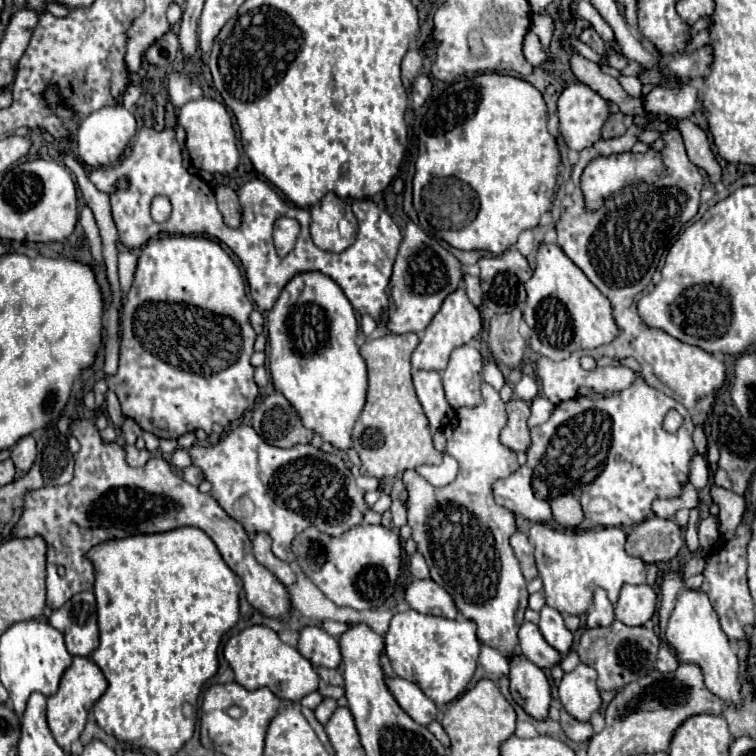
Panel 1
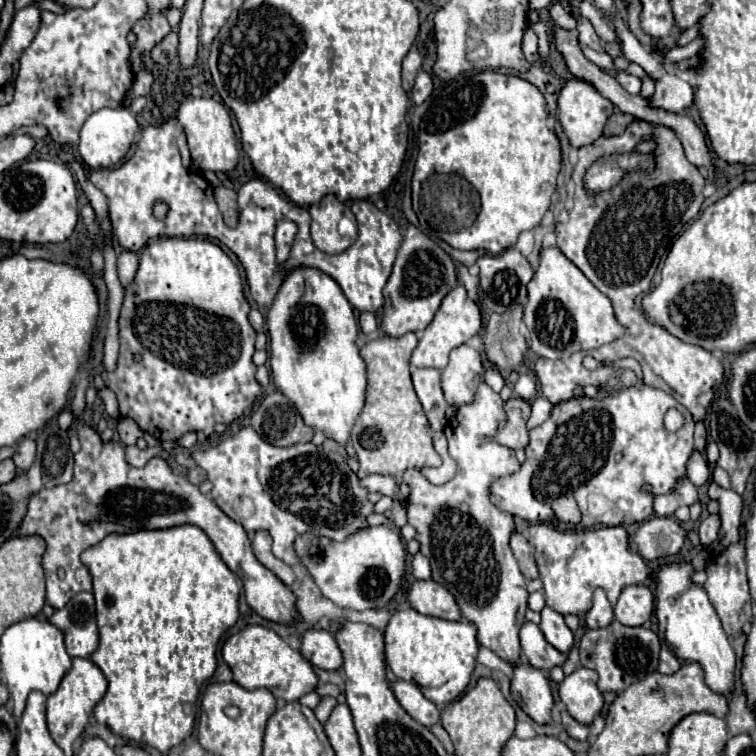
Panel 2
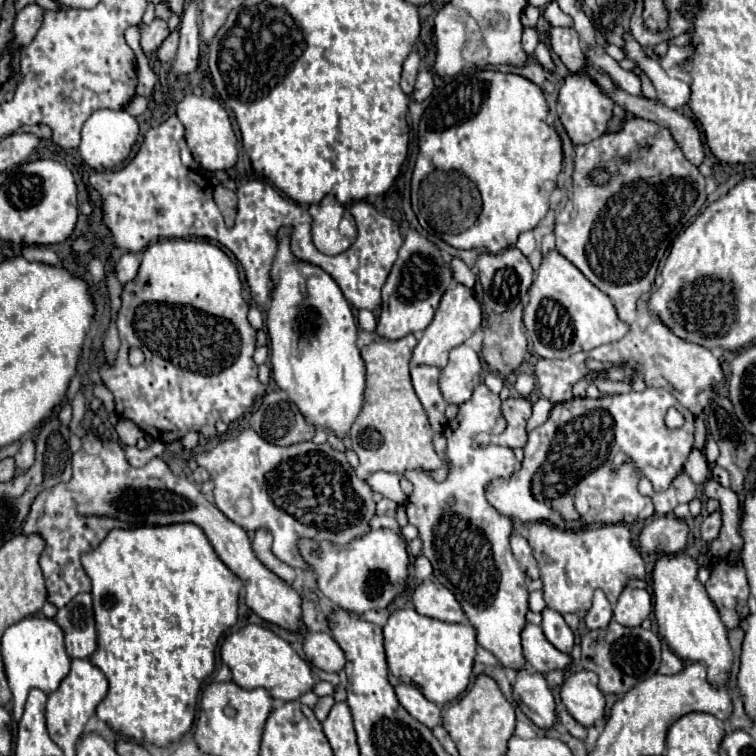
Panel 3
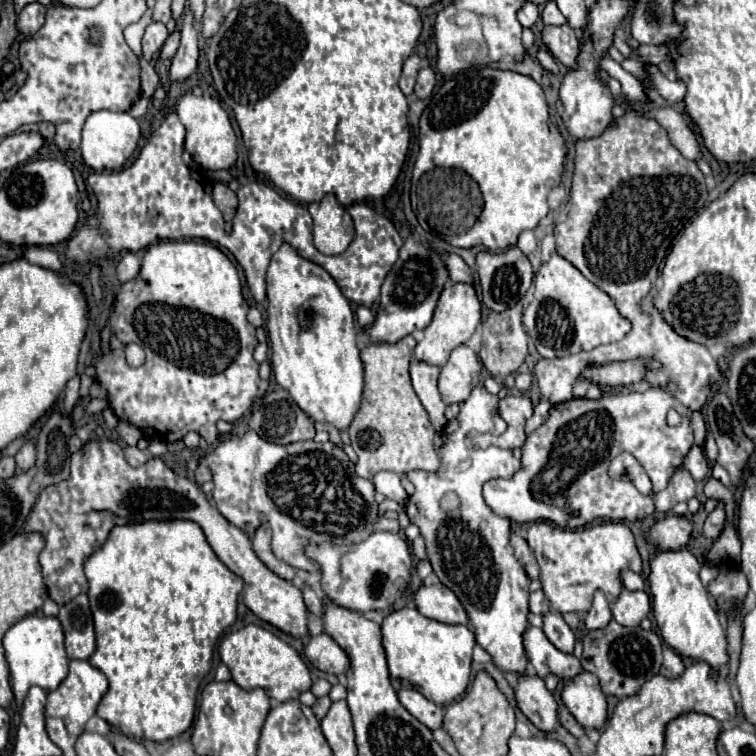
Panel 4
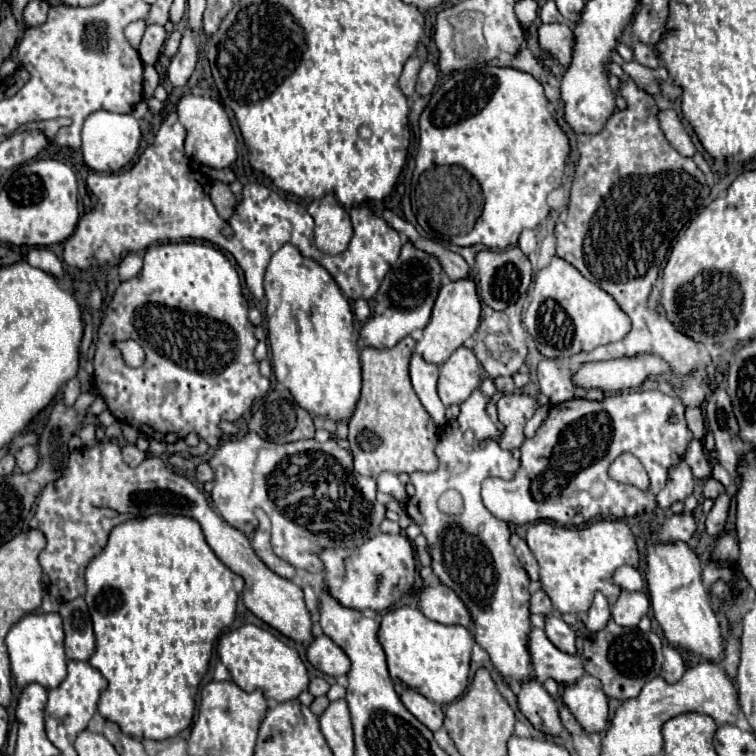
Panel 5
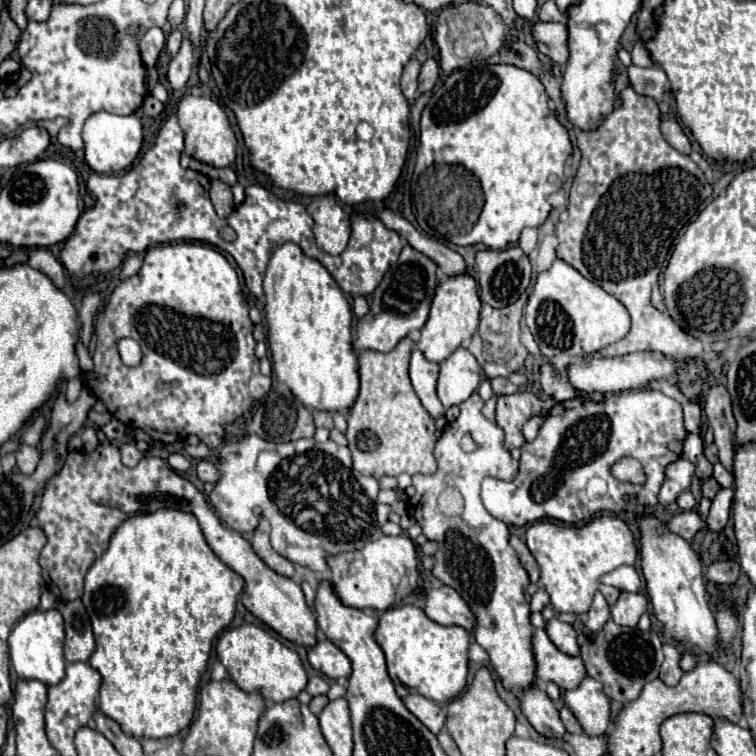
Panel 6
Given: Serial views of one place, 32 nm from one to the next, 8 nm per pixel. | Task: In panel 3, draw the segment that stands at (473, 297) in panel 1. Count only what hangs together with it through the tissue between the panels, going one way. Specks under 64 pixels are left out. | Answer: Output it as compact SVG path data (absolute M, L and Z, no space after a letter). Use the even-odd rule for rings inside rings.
M458 258L452 260L452 272L454 272L454 280L460 282L460 284L464 284L464 286L468 286L472 290L472 294L474 294L476 276L470 272L470 268L462 260L458 260Z

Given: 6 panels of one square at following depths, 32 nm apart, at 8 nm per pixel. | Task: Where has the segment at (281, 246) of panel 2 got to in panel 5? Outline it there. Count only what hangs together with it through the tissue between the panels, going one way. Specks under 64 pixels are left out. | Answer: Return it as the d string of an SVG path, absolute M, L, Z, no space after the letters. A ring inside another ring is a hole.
M284 244L270 260L266 278L266 316L268 316L268 342L272 348L272 370L276 380L286 386L292 398L312 416L330 418L348 424L356 410L362 388L362 366L354 336L354 314L348 298L340 292L332 276L314 260L308 260L292 244Z

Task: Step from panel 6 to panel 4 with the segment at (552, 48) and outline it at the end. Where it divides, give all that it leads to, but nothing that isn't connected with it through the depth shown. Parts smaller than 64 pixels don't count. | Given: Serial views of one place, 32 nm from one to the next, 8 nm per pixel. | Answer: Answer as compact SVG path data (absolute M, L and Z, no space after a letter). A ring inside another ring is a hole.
M546 26L542 32L542 42L566 68L576 68L580 40L570 26Z

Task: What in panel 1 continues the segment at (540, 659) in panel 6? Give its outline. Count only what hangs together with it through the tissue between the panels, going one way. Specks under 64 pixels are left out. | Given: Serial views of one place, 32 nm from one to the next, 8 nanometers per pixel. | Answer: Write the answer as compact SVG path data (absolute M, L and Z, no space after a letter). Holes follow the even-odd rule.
M524 622L518 632L518 644L522 654L532 660L538 668L550 668L560 662L560 654L544 640L538 626L532 622Z

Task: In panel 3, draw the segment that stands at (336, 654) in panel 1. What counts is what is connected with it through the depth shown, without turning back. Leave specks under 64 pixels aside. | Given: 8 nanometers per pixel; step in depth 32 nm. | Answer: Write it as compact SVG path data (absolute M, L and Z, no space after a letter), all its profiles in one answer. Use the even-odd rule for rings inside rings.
M308 632L304 636L302 650L312 666L326 672L340 672L346 664L344 652L340 650L330 632Z

